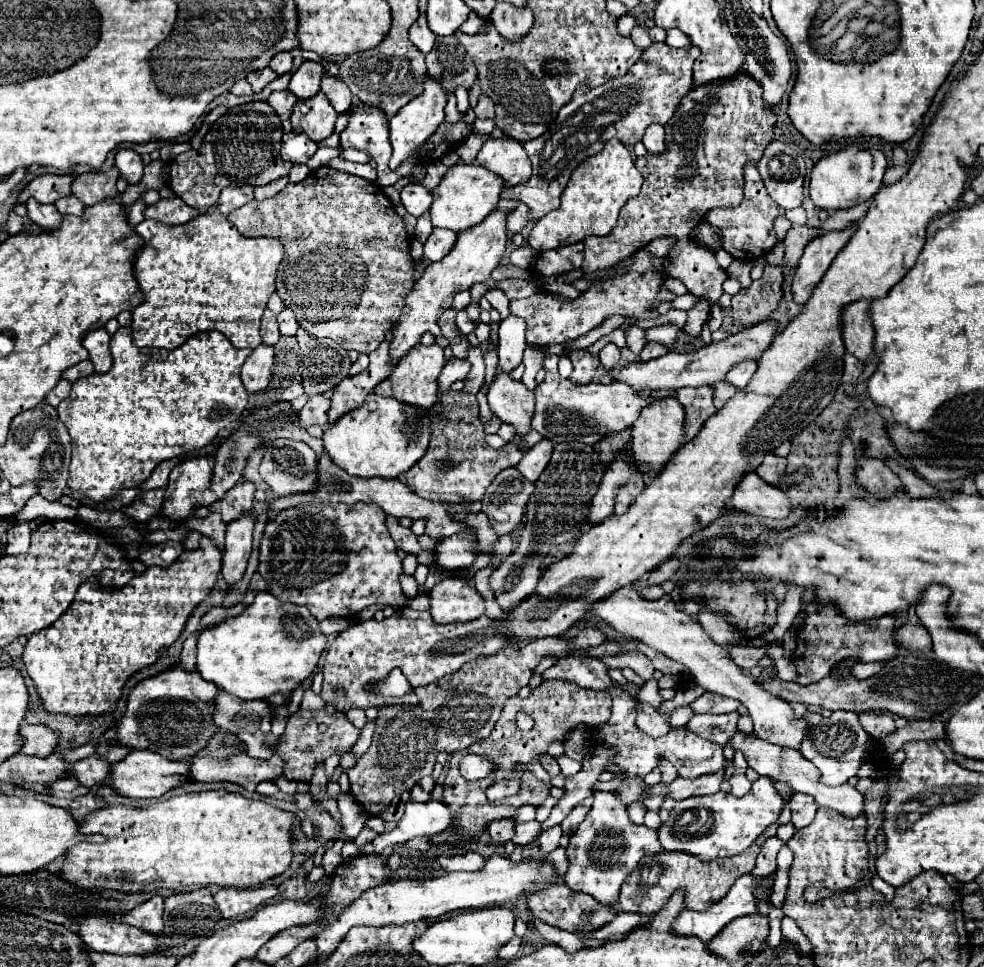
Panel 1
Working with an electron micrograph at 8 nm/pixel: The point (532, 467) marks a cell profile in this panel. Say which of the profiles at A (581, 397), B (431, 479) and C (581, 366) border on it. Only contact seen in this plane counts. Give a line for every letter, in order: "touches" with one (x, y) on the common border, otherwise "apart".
A: touches (550, 439)
B: touches (520, 459)
C: apart

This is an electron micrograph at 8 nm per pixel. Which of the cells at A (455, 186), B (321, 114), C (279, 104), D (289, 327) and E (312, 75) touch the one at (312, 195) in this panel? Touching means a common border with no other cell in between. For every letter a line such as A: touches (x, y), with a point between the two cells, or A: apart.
A: apart
B: apart
C: apart
D: touches (294, 315)
E: apart

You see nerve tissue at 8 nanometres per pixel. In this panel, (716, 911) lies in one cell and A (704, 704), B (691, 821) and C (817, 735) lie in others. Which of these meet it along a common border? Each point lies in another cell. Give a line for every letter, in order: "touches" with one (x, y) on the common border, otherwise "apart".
A: apart
B: apart
C: apart

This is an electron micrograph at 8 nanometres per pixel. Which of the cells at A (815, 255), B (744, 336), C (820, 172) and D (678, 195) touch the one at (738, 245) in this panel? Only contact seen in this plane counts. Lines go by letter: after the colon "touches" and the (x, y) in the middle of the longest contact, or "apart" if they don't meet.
A: apart
B: apart
C: apart
D: touches (742, 196)

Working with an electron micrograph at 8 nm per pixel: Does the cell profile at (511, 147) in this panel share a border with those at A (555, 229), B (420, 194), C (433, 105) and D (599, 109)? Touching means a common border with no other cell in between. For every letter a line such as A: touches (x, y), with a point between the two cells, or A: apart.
A: apart
B: apart
C: apart
D: touches (531, 169)

